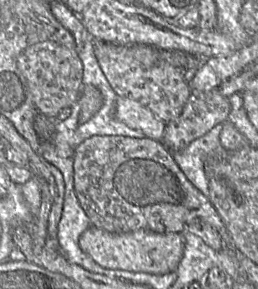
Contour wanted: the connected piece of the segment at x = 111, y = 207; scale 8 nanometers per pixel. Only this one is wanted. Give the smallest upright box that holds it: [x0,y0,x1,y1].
[73,136,235,250]

